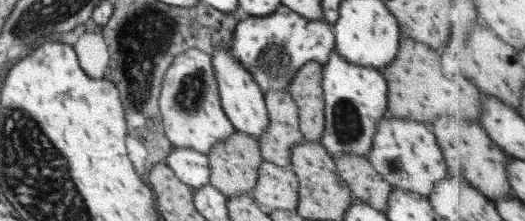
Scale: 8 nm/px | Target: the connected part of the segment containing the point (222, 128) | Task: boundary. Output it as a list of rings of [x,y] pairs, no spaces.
[[[198,48],[185,49],[183,53],[175,55],[161,79],[161,89],[157,97],[162,128],[172,147],[193,149],[204,156],[207,156],[215,143],[225,141],[234,131],[220,106],[217,82],[209,57],[210,53]]]

